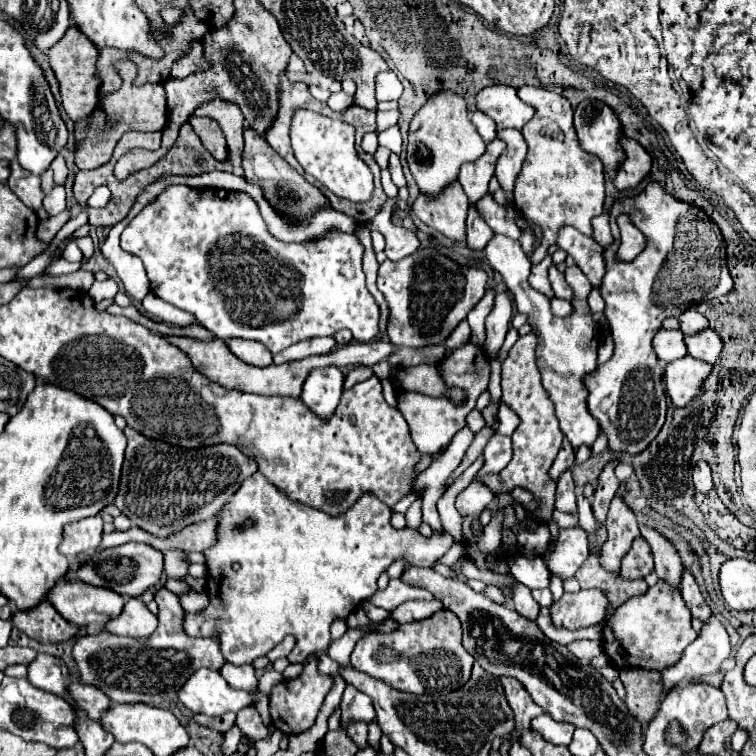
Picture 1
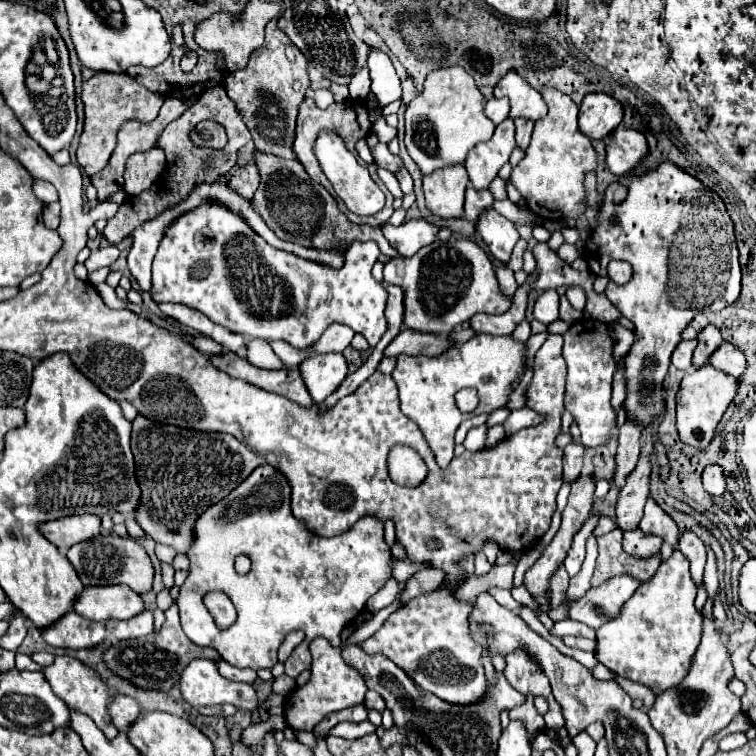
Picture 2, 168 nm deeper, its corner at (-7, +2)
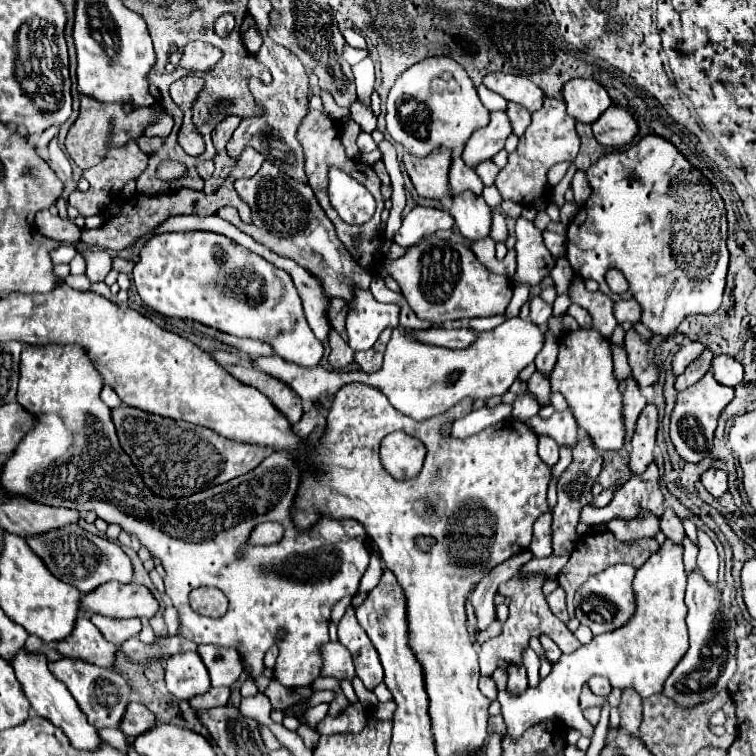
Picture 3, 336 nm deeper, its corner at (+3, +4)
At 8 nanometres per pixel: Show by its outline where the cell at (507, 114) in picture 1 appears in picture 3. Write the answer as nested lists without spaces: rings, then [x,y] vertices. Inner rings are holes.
[[[493,72],[493,74],[485,76],[483,84],[489,90],[501,94],[507,102],[515,102],[515,104],[525,106],[529,112],[537,112],[543,106],[541,88],[535,86],[527,78],[505,74],[505,72]]]

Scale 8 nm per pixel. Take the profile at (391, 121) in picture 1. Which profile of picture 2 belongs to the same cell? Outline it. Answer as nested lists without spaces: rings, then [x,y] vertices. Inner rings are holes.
[[[379,118],[379,120],[375,122],[373,132],[377,134],[379,142],[383,142],[383,144],[389,144],[389,142],[395,138],[395,134],[397,134],[397,130],[395,130],[395,128],[391,128],[391,126],[387,126],[383,118]]]

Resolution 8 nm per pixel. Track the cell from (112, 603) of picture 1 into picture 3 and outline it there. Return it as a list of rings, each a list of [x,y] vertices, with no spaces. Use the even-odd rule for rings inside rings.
[[[107,582],[95,592],[81,596],[83,614],[101,614],[109,618],[151,618],[159,604],[141,584]]]

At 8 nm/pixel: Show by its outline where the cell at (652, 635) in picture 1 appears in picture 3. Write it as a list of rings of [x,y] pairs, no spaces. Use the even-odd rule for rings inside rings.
[[[667,540],[659,548],[659,552],[653,554],[635,574],[635,580],[633,580],[635,612],[633,612],[633,616],[629,618],[627,624],[623,624],[621,628],[617,628],[613,632],[603,632],[603,634],[595,636],[589,644],[577,648],[571,654],[563,654],[559,658],[559,662],[553,664],[551,674],[547,678],[543,678],[537,688],[527,688],[517,698],[509,696],[507,692],[499,692],[497,700],[499,700],[501,708],[503,708],[507,734],[517,740],[533,724],[539,724],[539,722],[545,722],[545,720],[559,720],[565,726],[571,726],[573,730],[579,730],[581,736],[591,738],[595,728],[593,728],[593,724],[589,724],[583,718],[583,712],[579,708],[579,690],[593,674],[599,674],[599,676],[607,678],[611,682],[611,686],[615,686],[615,688],[627,688],[627,686],[635,688],[641,698],[649,698],[653,694],[659,694],[663,684],[665,684],[665,680],[669,678],[669,672],[673,672],[673,668],[681,662],[681,656],[685,656],[685,652],[689,650],[689,634],[687,634],[687,626],[685,626],[687,606],[683,602],[685,586],[687,586],[687,578],[685,578],[685,570],[683,570],[683,546],[673,544],[671,540]]]

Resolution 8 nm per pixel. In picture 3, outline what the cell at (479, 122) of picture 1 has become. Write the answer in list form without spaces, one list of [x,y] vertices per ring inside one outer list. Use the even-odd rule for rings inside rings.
[[[483,84],[477,88],[477,92],[479,92],[479,100],[481,100],[481,104],[483,104],[489,112],[505,110],[505,108],[507,108],[507,102],[503,100],[503,96],[499,96],[499,94],[487,90]]]

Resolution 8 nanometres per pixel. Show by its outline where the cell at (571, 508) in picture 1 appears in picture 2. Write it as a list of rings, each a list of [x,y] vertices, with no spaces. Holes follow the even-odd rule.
[[[571,442],[563,448],[563,478],[567,482],[573,482],[579,478],[581,466],[583,466],[583,446],[579,442]]]

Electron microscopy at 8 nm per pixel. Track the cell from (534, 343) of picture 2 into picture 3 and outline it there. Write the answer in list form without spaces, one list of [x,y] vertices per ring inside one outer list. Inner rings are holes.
[[[535,296],[535,298],[531,300],[529,320],[531,320],[533,324],[537,324],[537,326],[543,326],[543,324],[547,324],[549,316],[551,316],[551,304],[547,304],[547,302],[543,302],[541,298]]]

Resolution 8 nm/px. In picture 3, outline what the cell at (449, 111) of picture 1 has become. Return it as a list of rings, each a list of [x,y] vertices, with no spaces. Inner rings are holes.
[[[445,56],[427,58],[405,70],[387,98],[387,132],[397,144],[401,144],[409,154],[417,158],[425,158],[439,148],[463,148],[465,140],[469,140],[469,136],[485,124],[489,124],[489,112],[483,108],[473,82],[455,60]]]

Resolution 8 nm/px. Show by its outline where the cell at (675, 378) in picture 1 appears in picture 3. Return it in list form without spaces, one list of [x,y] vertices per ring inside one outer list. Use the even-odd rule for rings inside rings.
[[[707,372],[699,384],[691,384],[689,388],[677,392],[677,402],[675,408],[671,412],[671,426],[669,426],[669,434],[671,434],[671,442],[677,450],[677,454],[687,460],[687,462],[699,462],[705,456],[709,456],[711,452],[711,444],[713,444],[713,432],[717,428],[717,418],[721,414],[721,410],[733,400],[733,388],[725,388],[723,384],[719,384],[711,372]]]

